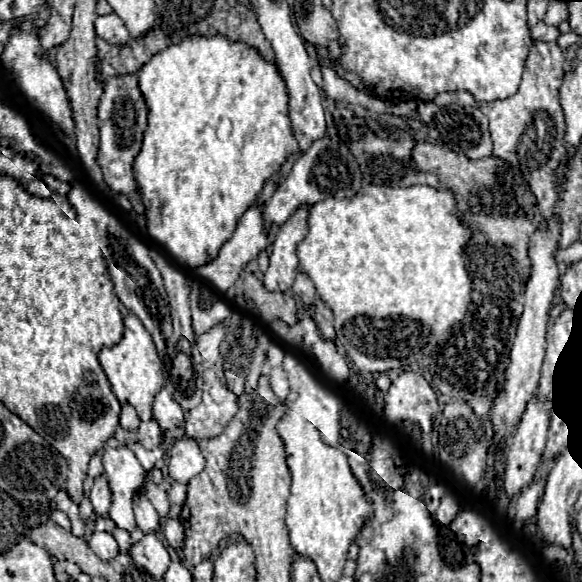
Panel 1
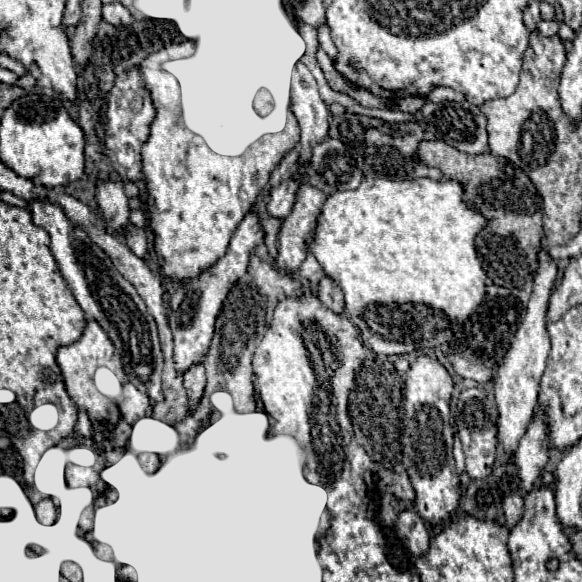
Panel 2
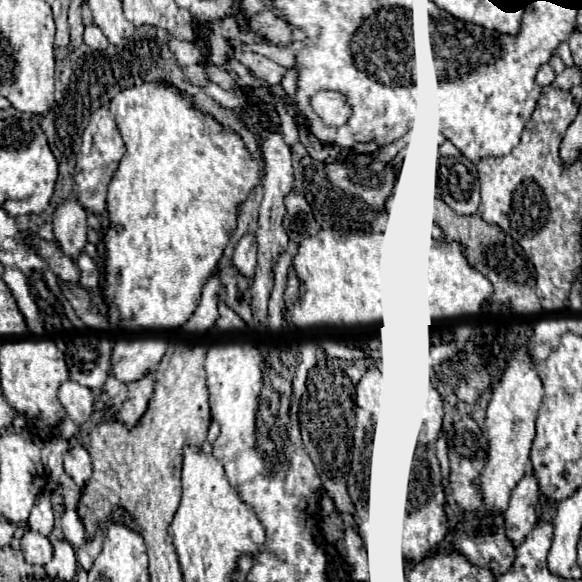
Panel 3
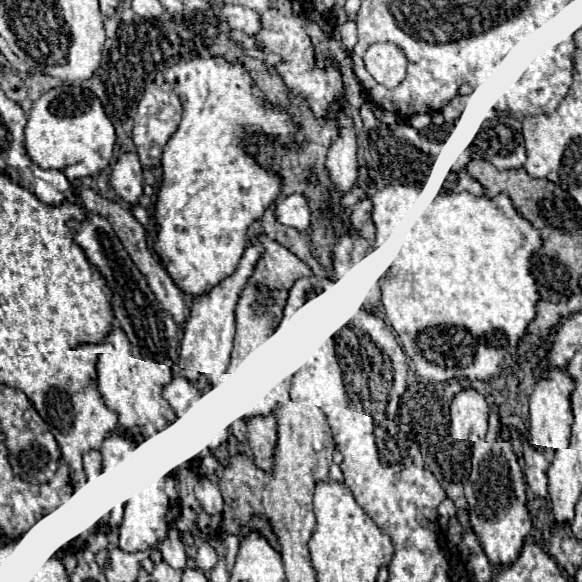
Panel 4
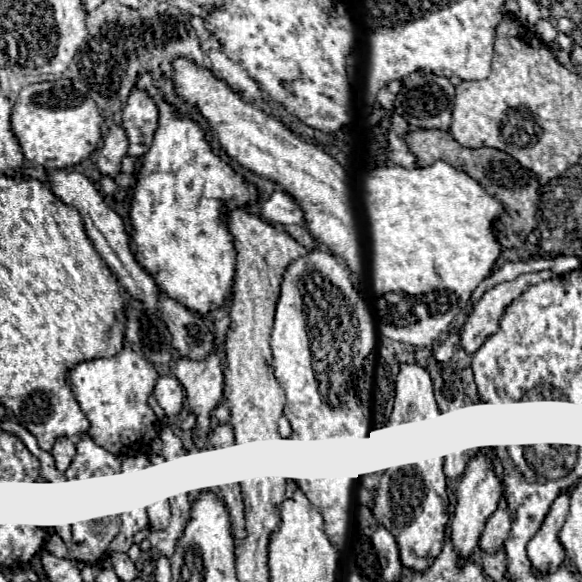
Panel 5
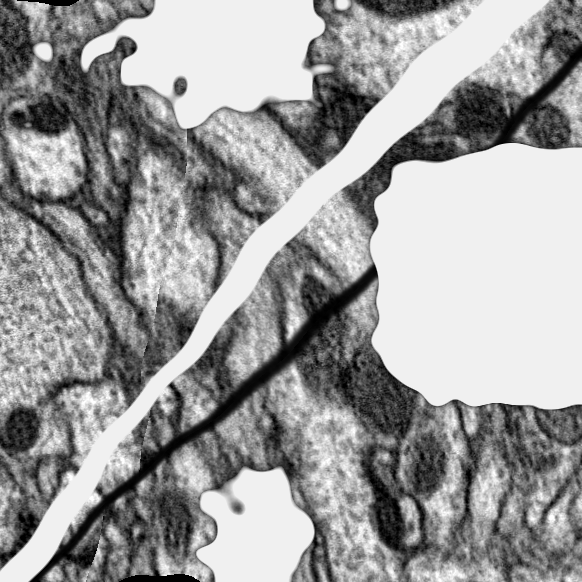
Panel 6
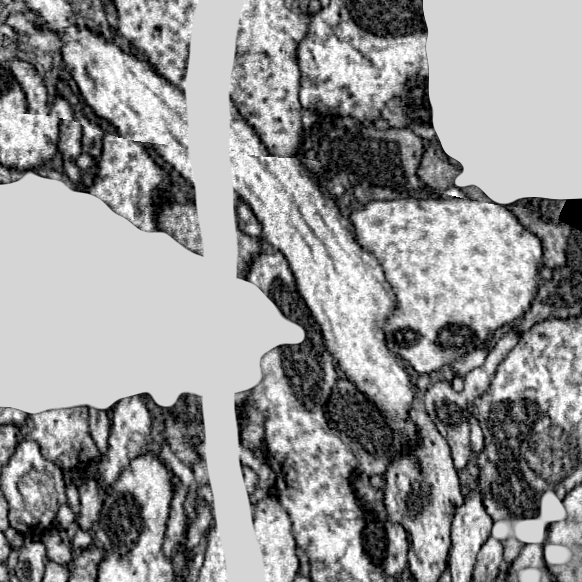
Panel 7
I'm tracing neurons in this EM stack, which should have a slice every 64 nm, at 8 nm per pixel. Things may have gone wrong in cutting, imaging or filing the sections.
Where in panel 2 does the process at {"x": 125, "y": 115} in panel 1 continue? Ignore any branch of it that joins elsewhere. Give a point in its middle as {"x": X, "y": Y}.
{"x": 130, "y": 112}

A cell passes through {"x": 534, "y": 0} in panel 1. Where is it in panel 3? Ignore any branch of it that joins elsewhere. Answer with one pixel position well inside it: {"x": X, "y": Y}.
{"x": 545, "y": 77}

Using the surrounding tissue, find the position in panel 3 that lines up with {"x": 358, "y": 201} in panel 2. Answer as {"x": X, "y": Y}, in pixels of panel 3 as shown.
{"x": 318, "y": 255}

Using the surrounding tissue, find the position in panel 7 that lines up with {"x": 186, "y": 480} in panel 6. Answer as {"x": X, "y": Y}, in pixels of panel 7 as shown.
{"x": 136, "y": 496}

